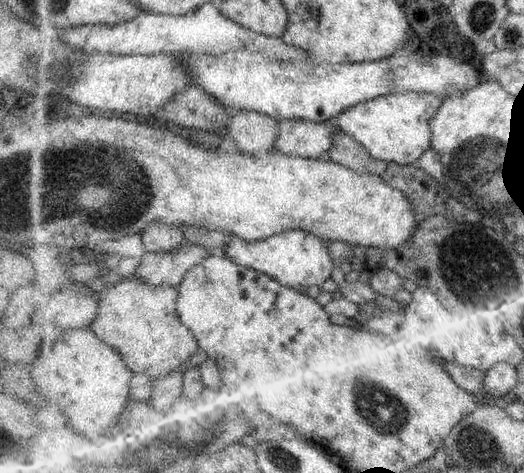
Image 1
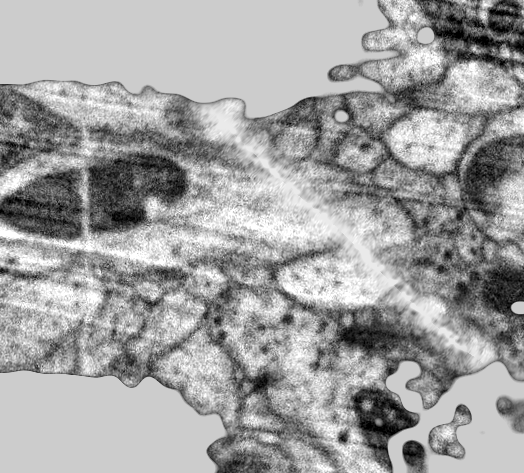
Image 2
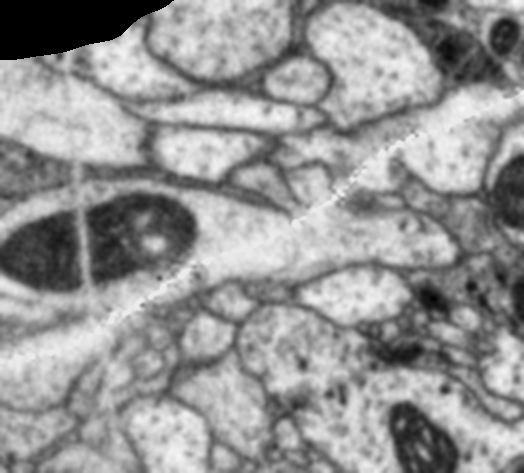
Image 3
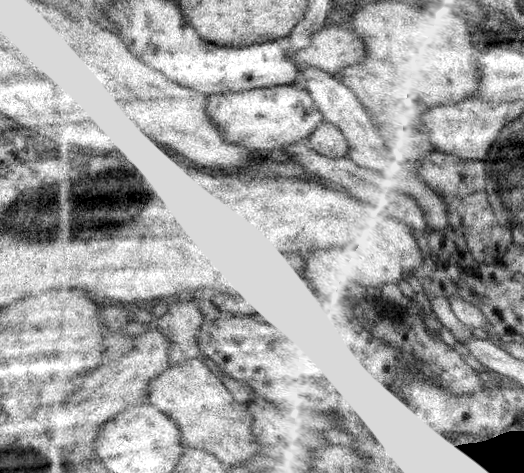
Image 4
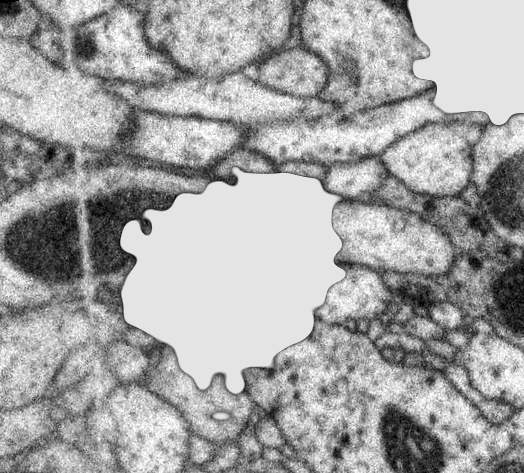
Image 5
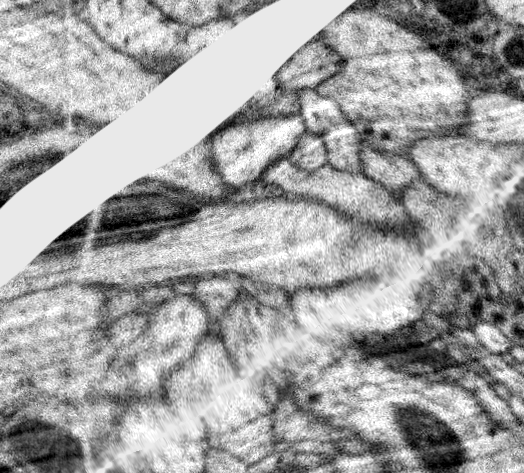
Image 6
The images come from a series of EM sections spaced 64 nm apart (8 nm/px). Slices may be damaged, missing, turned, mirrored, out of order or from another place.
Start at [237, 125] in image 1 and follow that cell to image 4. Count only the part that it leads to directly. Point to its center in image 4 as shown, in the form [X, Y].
[330, 141]

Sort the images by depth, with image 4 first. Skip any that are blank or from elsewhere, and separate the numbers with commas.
4, 6, 2, 3, 5, 1

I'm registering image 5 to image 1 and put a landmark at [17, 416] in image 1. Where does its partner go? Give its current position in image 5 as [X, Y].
[65, 467]

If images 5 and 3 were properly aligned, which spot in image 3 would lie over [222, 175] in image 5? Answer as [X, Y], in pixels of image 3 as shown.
[221, 185]

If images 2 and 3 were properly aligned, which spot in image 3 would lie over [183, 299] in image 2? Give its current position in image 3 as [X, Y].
[210, 330]

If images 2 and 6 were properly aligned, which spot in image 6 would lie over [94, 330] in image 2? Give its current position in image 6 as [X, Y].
[85, 339]

